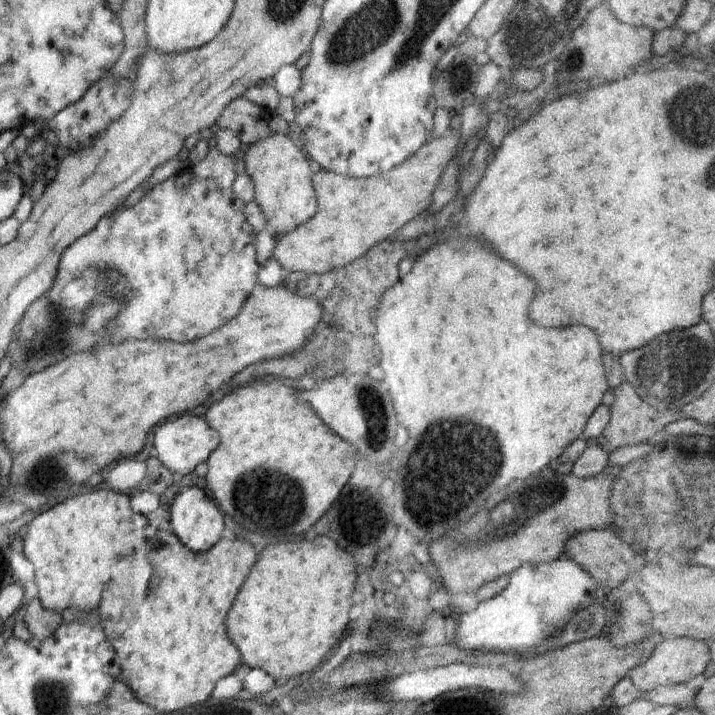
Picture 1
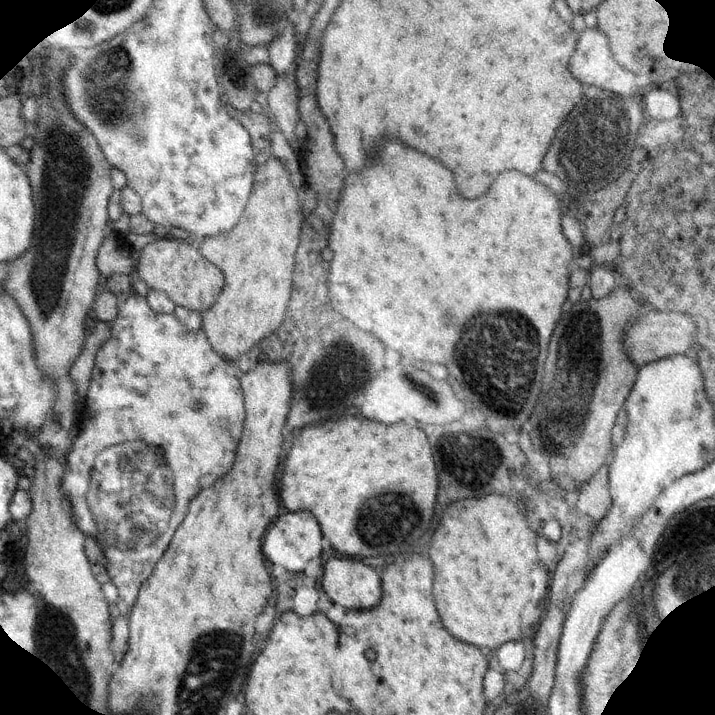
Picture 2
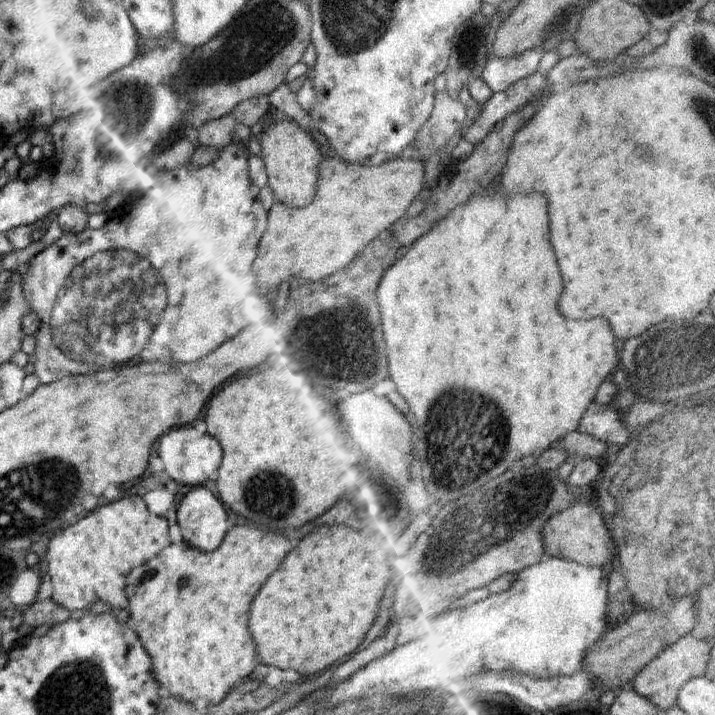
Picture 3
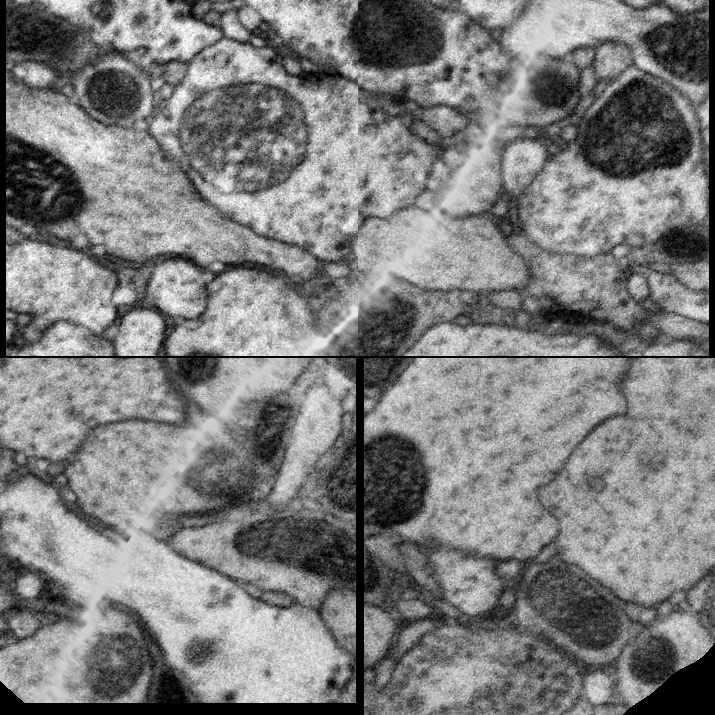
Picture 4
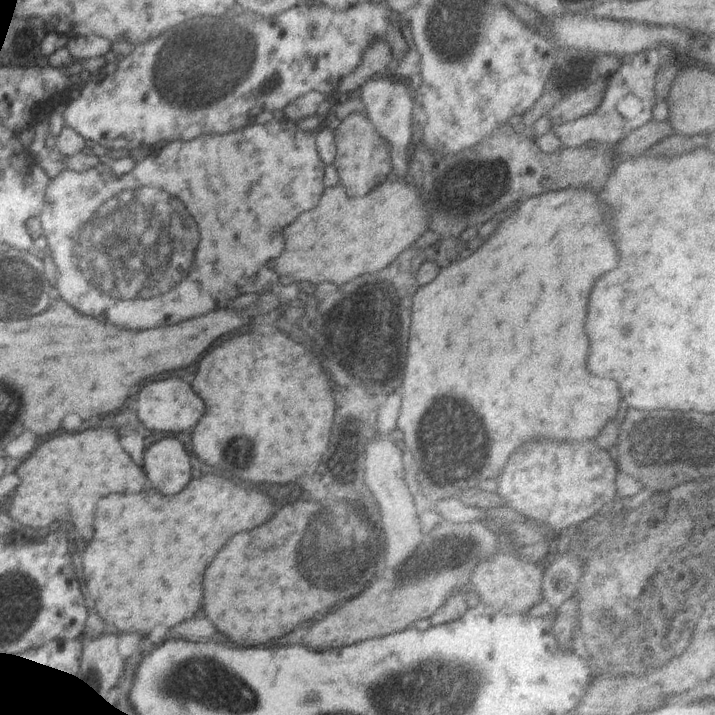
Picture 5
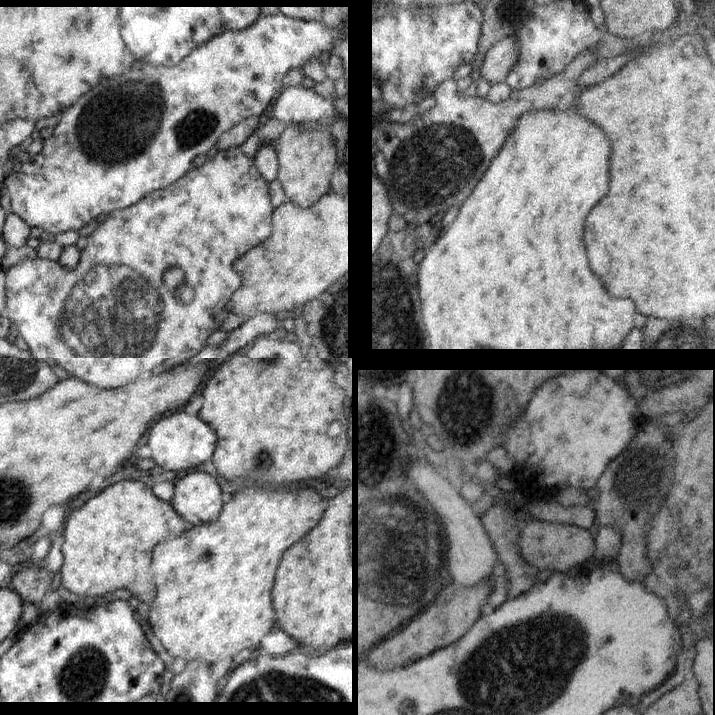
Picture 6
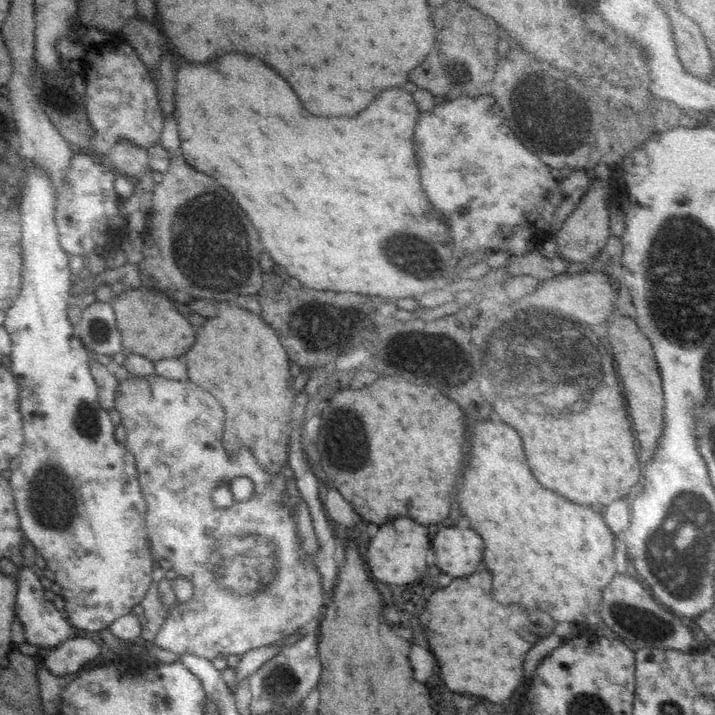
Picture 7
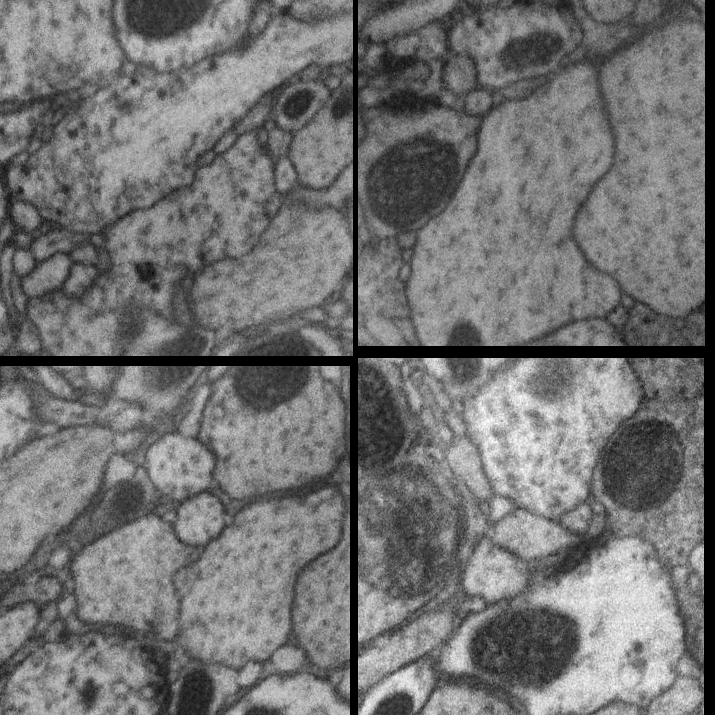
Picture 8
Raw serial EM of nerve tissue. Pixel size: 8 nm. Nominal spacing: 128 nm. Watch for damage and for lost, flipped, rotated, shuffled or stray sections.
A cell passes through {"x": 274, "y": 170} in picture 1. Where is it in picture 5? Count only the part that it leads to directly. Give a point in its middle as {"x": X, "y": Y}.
{"x": 363, "y": 158}

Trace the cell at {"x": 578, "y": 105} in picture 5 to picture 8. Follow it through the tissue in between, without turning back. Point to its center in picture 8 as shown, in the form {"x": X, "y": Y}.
{"x": 460, "y": 76}

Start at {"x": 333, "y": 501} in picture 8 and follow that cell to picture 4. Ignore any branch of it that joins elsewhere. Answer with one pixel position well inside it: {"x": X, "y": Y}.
{"x": 39, "y": 400}

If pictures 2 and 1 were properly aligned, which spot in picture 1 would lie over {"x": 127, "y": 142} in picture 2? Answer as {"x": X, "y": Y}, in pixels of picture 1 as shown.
{"x": 339, "y": 43}

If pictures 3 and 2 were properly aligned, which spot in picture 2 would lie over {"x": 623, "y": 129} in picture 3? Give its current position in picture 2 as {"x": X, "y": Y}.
{"x": 398, "y": 10}

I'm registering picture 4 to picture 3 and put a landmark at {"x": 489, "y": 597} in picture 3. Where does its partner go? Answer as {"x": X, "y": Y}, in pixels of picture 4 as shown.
{"x": 254, "y": 597}

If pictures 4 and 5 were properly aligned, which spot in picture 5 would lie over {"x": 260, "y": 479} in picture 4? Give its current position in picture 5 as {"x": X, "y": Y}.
{"x": 358, "y": 530}

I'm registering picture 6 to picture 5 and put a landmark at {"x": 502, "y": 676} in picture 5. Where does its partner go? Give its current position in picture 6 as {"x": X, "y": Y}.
{"x": 579, "y": 638}

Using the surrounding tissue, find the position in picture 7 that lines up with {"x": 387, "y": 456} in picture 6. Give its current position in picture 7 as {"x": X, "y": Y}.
{"x": 450, "y": 353}

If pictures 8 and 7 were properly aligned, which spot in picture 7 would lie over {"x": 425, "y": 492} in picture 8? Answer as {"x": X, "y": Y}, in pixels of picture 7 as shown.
{"x": 511, "y": 324}

